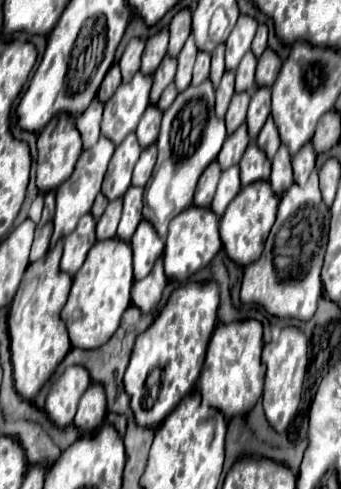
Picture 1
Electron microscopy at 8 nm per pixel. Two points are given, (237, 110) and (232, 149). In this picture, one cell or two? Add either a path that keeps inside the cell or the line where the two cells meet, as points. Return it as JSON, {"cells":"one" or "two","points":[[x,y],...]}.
{"cells":"two","points":[[228,133],[233,133],[241,124],[246,123]]}

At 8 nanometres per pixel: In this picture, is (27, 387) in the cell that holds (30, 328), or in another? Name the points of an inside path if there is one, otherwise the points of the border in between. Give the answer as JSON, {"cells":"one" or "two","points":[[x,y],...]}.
{"cells":"one","points":[[31,357]]}

